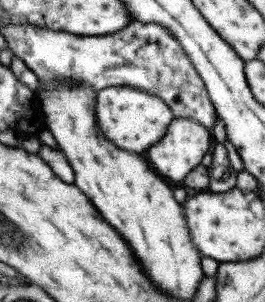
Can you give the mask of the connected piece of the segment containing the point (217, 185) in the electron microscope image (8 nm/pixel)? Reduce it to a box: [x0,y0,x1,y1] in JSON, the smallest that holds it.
[206,143,237,193]

